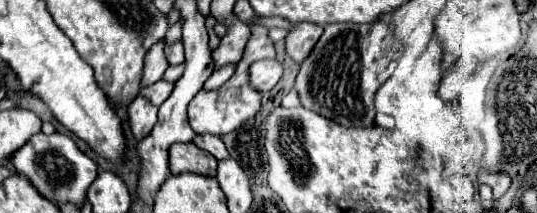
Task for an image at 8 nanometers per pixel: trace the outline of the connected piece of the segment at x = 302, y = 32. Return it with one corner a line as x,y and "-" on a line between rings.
295,24
295,28
285,38
287,54
297,64
301,64
315,48
317,40
321,38
321,32
323,32
323,26
319,24

